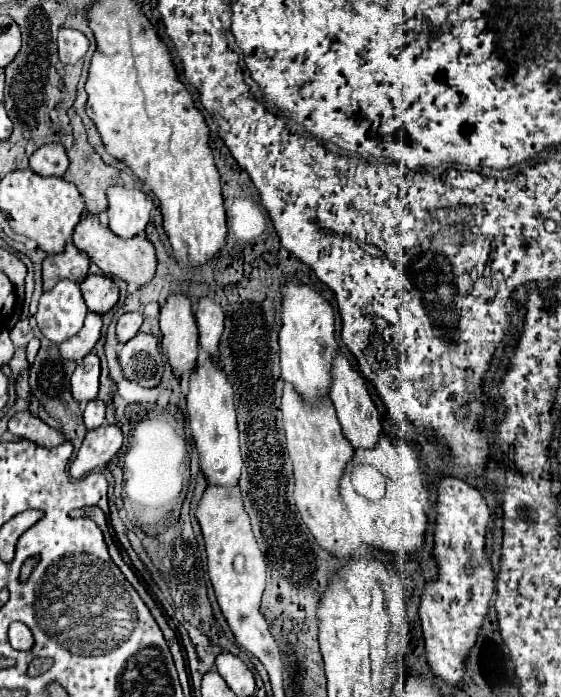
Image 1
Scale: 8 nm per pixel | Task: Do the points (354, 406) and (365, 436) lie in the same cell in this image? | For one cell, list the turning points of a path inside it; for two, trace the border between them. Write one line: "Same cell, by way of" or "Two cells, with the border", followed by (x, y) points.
Same cell, by way of (357, 421)

